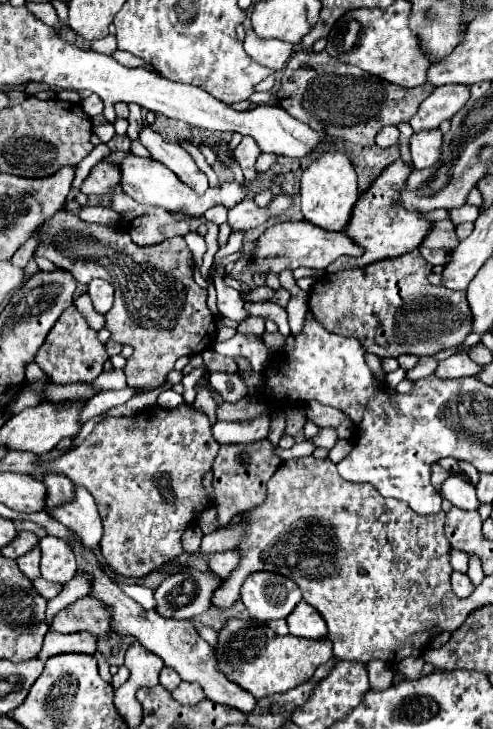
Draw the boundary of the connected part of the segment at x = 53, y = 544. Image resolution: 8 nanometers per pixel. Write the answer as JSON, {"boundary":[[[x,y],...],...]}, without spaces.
{"boundary":[[[46,535],[40,541],[42,549],[42,561],[40,561],[40,571],[46,581],[54,583],[64,583],[70,581],[76,573],[76,555],[70,549],[70,545],[58,537]]]}

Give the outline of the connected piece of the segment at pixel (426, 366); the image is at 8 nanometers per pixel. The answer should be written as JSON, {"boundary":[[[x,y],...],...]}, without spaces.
{"boundary":[[[428,357],[428,359],[420,359],[420,363],[418,363],[414,369],[410,369],[410,371],[406,373],[406,377],[408,377],[410,381],[418,381],[418,379],[430,377],[430,375],[434,373],[436,365],[438,365],[438,363],[436,363],[432,357]]]}

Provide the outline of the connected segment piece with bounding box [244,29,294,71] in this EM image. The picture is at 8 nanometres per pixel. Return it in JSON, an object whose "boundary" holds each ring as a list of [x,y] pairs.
{"boundary":[[[252,29],[246,31],[244,39],[244,51],[258,61],[260,65],[272,69],[272,71],[282,71],[286,61],[292,55],[294,45],[286,41],[276,41],[276,39],[260,39],[252,33]]]}

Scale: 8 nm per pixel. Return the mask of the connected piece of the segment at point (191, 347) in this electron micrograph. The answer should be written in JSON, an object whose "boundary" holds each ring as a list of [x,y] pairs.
{"boundary":[[[72,211],[56,213],[56,217],[52,217],[52,221],[46,221],[46,225],[42,225],[38,233],[40,233],[40,247],[36,255],[46,257],[56,267],[70,271],[78,283],[90,283],[94,277],[100,277],[112,283],[112,287],[116,289],[114,305],[104,315],[106,319],[104,327],[112,333],[110,337],[112,341],[134,347],[132,357],[128,357],[124,365],[124,373],[128,377],[130,387],[136,387],[142,391],[160,387],[166,381],[166,375],[174,369],[174,363],[178,357],[202,353],[216,341],[214,315],[206,307],[206,291],[194,283],[194,273],[190,269],[192,253],[188,251],[182,237],[172,237],[168,241],[162,241],[150,247],[138,247],[136,243],[132,243],[126,231],[84,223]]]}

